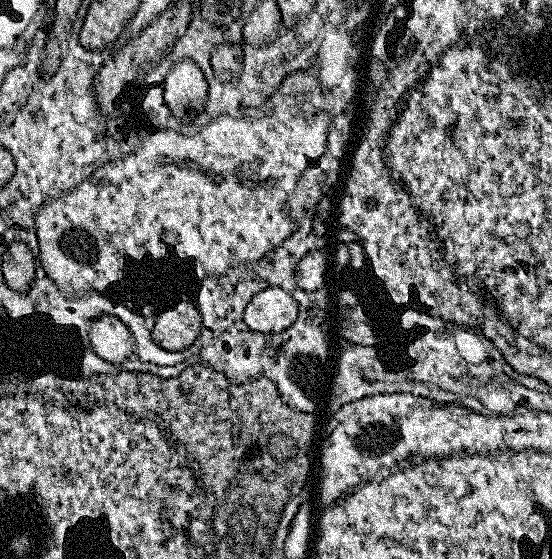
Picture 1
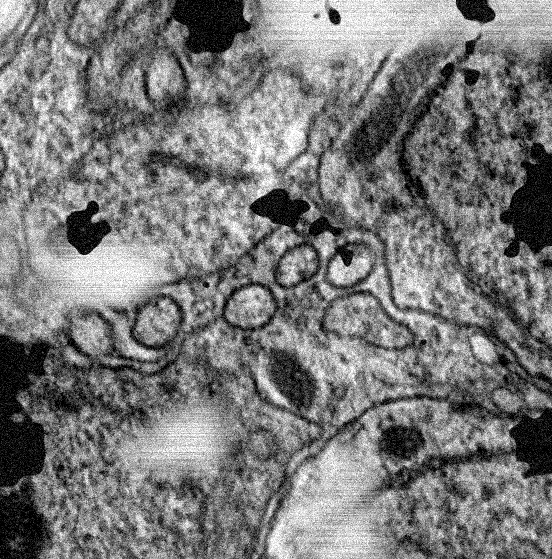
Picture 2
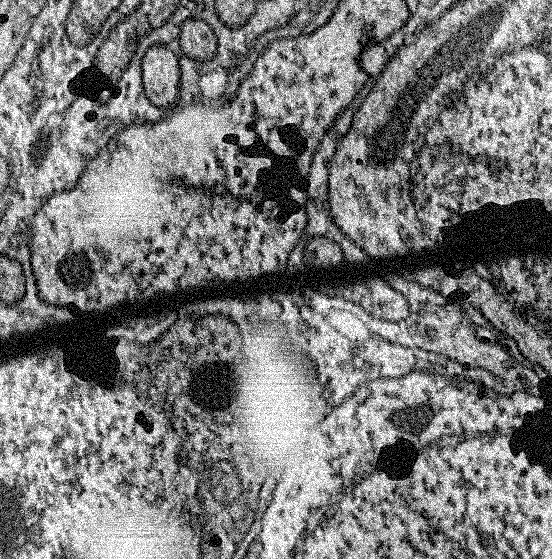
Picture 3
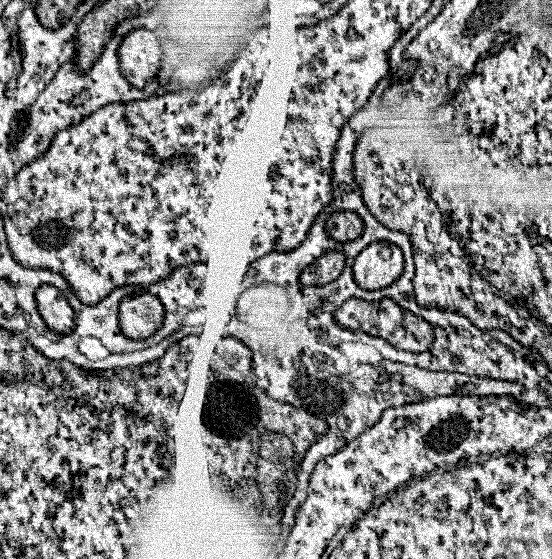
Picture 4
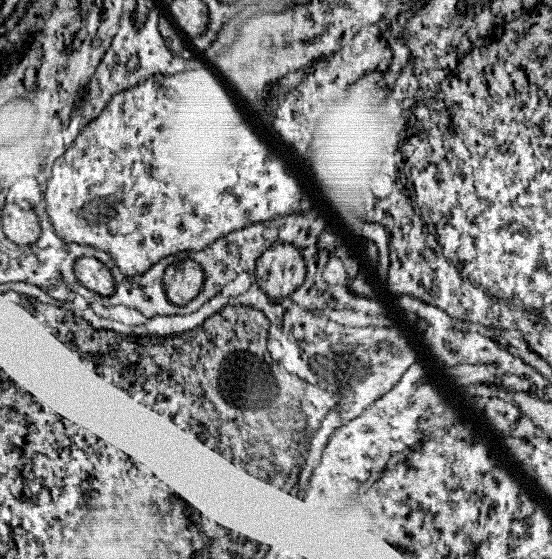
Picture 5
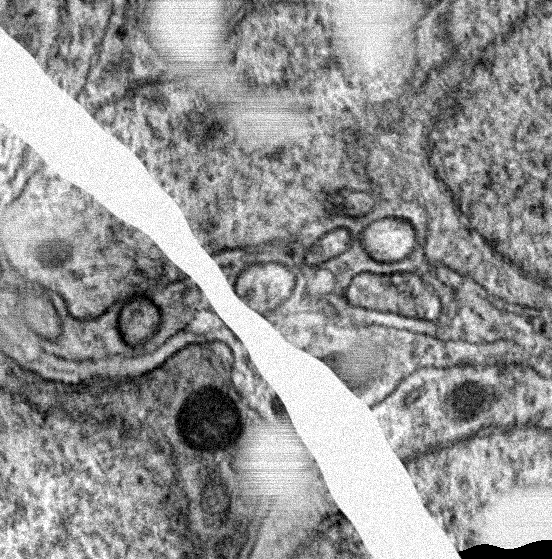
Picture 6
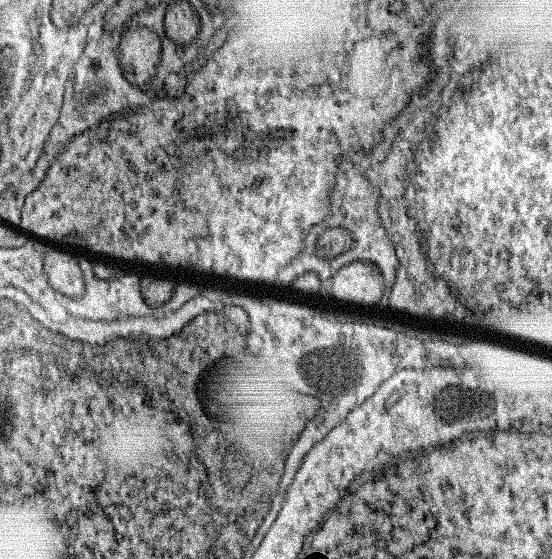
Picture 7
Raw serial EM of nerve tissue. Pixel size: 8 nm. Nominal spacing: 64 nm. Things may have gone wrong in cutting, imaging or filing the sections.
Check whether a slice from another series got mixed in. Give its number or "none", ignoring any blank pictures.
none

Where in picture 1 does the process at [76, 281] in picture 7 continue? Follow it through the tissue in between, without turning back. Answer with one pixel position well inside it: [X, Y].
[111, 340]

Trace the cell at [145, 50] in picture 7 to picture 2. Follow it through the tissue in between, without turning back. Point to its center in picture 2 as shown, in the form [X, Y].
[166, 81]

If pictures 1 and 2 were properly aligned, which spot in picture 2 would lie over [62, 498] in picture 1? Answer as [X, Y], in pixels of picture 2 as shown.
[55, 497]

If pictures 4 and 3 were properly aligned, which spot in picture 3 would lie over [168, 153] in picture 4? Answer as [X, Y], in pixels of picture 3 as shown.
[191, 178]

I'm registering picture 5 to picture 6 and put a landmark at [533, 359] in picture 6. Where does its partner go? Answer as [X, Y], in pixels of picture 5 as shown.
[501, 374]

